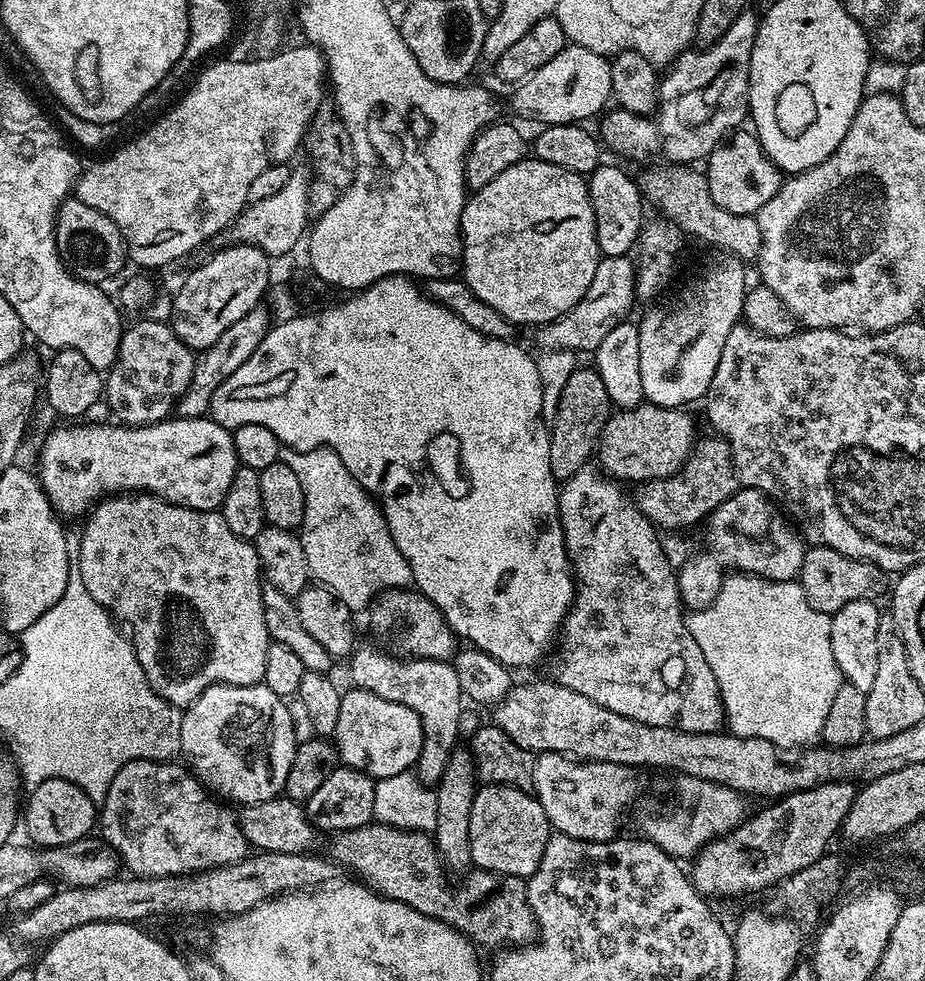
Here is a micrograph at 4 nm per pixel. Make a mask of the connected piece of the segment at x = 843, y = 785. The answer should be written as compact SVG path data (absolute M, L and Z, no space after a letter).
M831 780L828 784L819 784L804 792L791 792L789 796L779 797L775 802L769 803L772 804L769 808L762 809L757 816L749 815L733 832L710 841L696 853L691 861L692 868L690 867L693 886L701 896L713 898L712 896L744 896L747 892L758 892L762 888L771 889L781 880L787 880L795 872L818 862L829 851L828 843L843 829L857 791L855 783Z

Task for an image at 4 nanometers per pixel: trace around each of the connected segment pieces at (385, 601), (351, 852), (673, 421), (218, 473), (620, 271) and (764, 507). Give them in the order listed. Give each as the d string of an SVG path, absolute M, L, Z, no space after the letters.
M411 587L406 588L388 588L385 592L380 593L375 600L372 601L367 609L366 615L372 623L372 632L376 636L380 636L379 643L391 655L397 658L423 658L426 660L446 660L451 661L454 653L458 648L458 637L446 621L444 615L437 610L434 602L430 602L418 590Z
M373 822L366 826L358 826L354 830L337 832L329 840L332 841L328 844L327 855L341 869L350 868L358 872L361 879L364 879L375 891L387 896L389 900L400 900L422 914L451 924L481 949L496 948L504 943L508 946L524 946L537 935L536 919L528 901L528 886L521 877L472 870L463 877L465 880L456 889L452 889L450 885L444 884L446 869L440 853L436 850L435 839L427 832L409 832L406 828L395 828L389 824Z
M641 402L636 408L613 411L604 423L598 441L598 464L604 475L617 482L633 480L637 486L675 476L698 443L696 424L688 412L691 411L663 408L647 402Z
M207 415L195 416L194 418L167 418L158 421L156 424L138 425L129 427L124 423L105 422L89 423L76 422L73 428L56 428L44 440L44 445L40 448L40 468L38 467L38 479L47 494L52 508L61 517L80 516L92 511L94 505L105 494L135 494L137 492L151 492L154 496L161 496L170 504L177 504L183 508L193 508L203 512L214 512L219 509L226 498L226 490L230 490L230 482L234 482L234 474L238 467L234 442L232 441L232 432L223 428L217 420L209 418Z
M601 255L598 270L594 270L594 279L590 281L586 294L582 294L582 298L564 316L537 327L536 344L552 352L595 353L602 338L606 338L614 326L625 323L627 316L624 315L637 300L635 263L628 256Z
M741 487L733 496L726 498L726 502L722 502L713 510L706 521L706 527L708 527L708 549L698 553L697 556L689 555L678 568L676 585L680 587L680 603L685 609L695 610L712 604L720 593L720 585L724 582L726 570L764 576L768 580L796 580L799 577L805 541L801 533L786 519L785 513L758 489Z

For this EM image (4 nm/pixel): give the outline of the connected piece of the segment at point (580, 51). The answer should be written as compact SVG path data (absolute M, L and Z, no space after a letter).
M569 43L561 52L554 54L546 66L534 70L527 80L519 81L515 88L512 108L528 120L541 120L539 123L544 126L588 122L591 116L599 117L612 100L610 60L594 50Z

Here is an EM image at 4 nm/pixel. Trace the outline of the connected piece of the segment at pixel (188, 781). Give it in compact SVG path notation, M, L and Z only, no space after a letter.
M131 760L126 762L126 766L122 766L122 770L118 770L118 774L114 774L114 782L110 782L110 790L106 794L104 803L98 808L98 832L101 832L103 843L107 844L113 852L116 853L119 863L129 868L131 875L136 878L146 876L191 876L198 872L205 872L208 868L217 868L223 864L233 864L239 860L243 860L249 855L250 845L248 839L242 834L240 829L240 821L231 807L225 806L215 795L209 793L208 789L192 775L187 767L179 768L176 762L161 762L158 760Z

